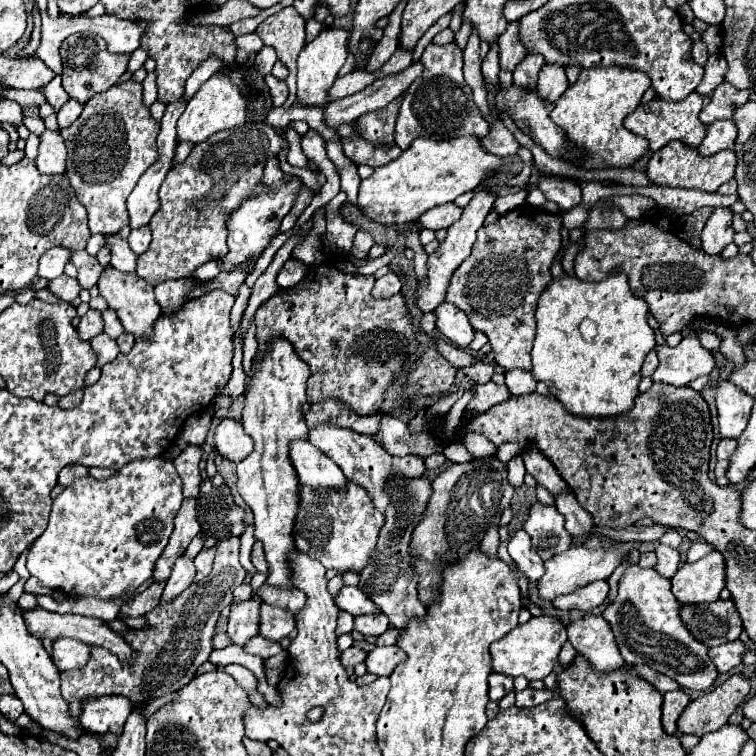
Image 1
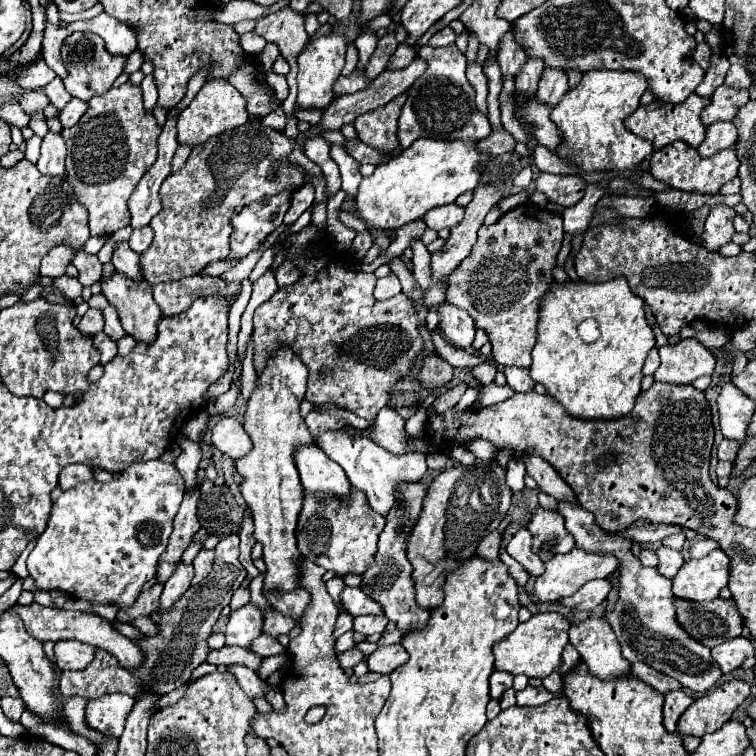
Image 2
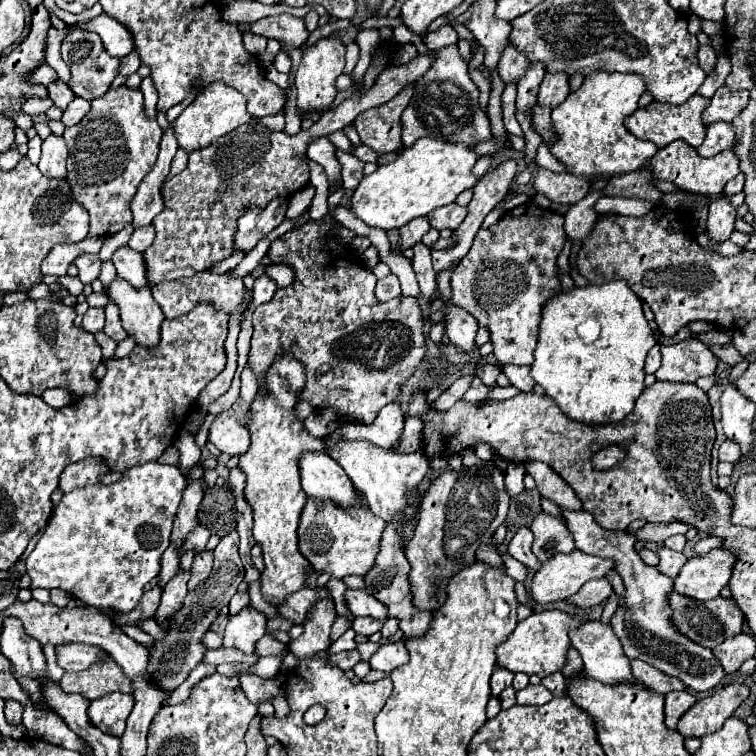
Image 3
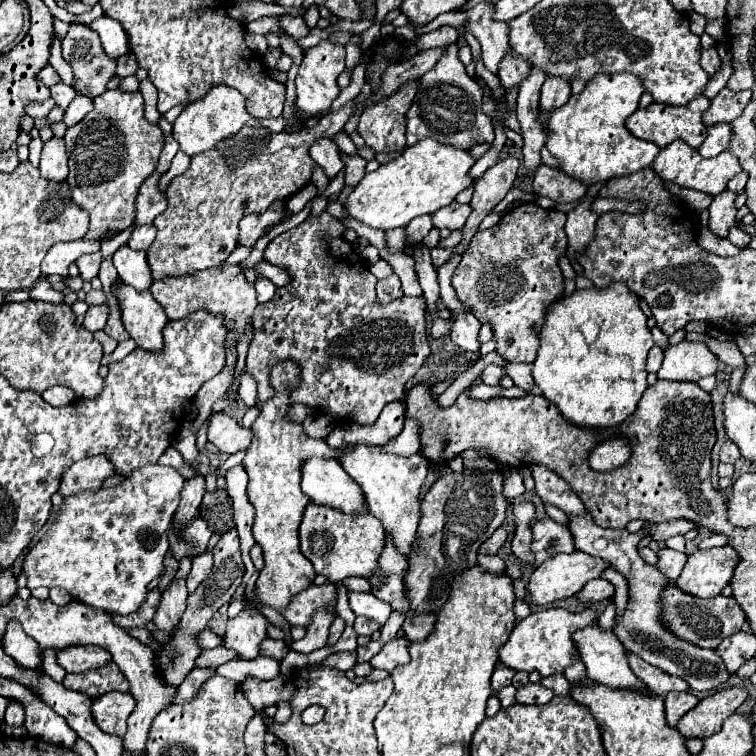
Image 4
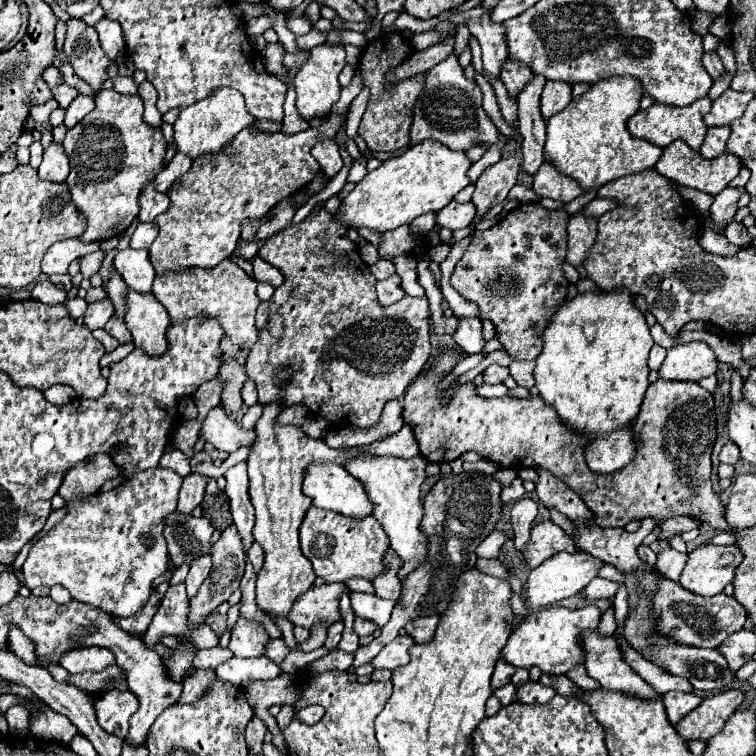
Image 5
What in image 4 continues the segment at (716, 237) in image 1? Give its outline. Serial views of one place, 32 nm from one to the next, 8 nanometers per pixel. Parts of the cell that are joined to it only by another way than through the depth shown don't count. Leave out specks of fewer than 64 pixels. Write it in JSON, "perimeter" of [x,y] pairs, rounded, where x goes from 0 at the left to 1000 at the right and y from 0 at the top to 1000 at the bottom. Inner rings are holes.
{"perimeter":[[[955,254],[950,257],[942,270],[939,270],[939,291],[937,291],[937,304],[950,312],[960,315],[966,302],[974,296],[974,272],[971,272],[971,254]]]}

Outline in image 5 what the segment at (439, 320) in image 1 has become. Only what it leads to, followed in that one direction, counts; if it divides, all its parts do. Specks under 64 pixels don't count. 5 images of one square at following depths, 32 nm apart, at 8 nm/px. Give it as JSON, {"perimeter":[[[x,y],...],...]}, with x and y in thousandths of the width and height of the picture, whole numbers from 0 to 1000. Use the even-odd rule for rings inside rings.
{"perimeter":[[[608,421],[606,434],[598,442],[598,447],[616,468],[638,466],[638,458],[640,458],[638,426],[632,421]]]}

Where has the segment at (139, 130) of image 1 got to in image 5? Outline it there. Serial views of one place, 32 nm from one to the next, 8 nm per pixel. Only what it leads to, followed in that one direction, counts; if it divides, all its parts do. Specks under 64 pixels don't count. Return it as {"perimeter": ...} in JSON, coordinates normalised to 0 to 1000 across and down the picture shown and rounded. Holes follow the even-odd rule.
{"perimeter":[[[135,119],[124,127],[127,143],[101,167],[90,169],[85,196],[93,209],[87,243],[95,267],[114,286],[116,299],[108,320],[135,320],[161,310],[183,286],[183,259],[196,238],[214,225],[220,185],[212,169],[190,164],[188,132],[183,124]]]}

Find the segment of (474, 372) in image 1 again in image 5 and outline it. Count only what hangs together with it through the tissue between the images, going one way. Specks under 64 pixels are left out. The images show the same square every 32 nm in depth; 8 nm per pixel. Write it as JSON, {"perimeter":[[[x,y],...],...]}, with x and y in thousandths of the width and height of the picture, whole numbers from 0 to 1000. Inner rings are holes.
{"perimeter":[[[651,481],[638,492],[638,500],[640,500],[640,508],[661,508],[667,500],[672,500],[672,487]]]}

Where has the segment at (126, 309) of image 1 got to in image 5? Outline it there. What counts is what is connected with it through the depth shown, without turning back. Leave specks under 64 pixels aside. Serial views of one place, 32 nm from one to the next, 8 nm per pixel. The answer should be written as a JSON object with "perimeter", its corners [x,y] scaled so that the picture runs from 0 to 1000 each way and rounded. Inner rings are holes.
{"perimeter":[[[169,381],[167,386],[169,410],[164,415],[164,429],[169,431],[180,460],[188,460],[198,471],[220,466],[220,434],[225,431],[217,405],[204,394],[204,389],[185,389]]]}

